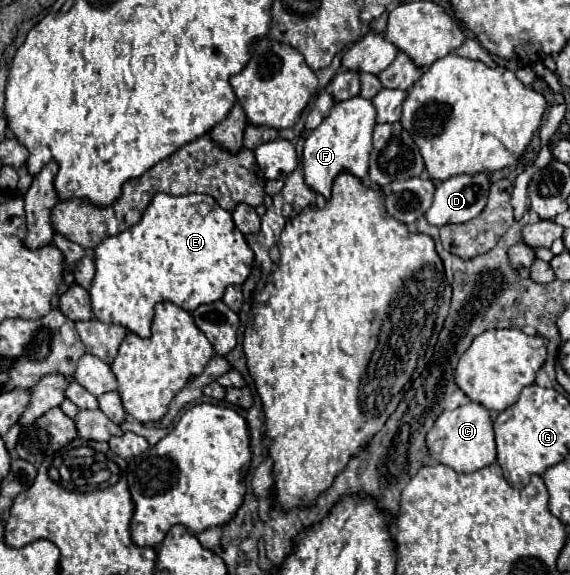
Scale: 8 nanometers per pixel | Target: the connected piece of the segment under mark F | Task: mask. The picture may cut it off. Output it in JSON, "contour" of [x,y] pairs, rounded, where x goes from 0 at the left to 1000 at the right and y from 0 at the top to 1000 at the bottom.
{"contour":[[[623,167],[605,177],[591,177],[577,202],[539,237],[535,257],[532,257],[532,303],[535,320],[570,341],[577,348],[581,341],[581,320],[598,299],[612,299],[630,313],[640,313],[644,306],[644,285],[647,285],[647,264],[651,264],[651,230],[658,219],[658,188],[647,174]]]}

